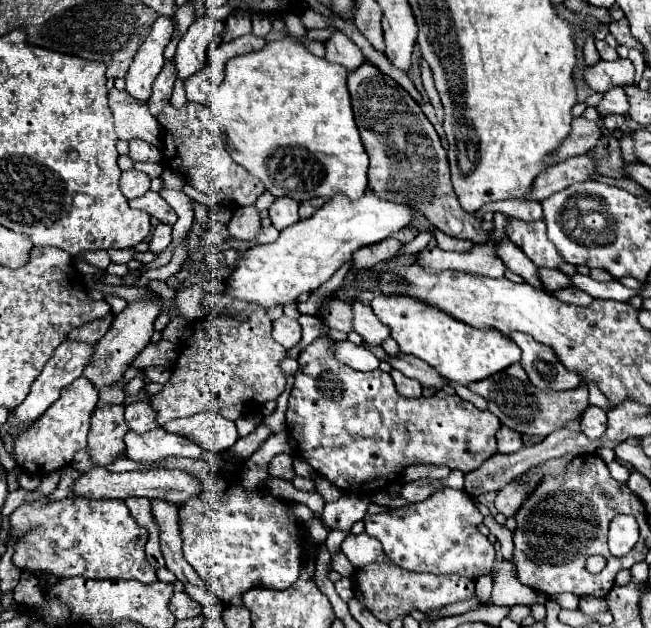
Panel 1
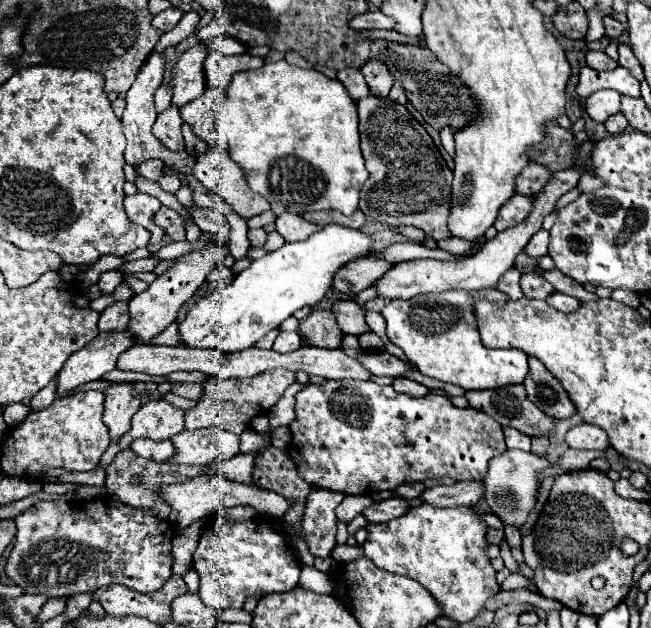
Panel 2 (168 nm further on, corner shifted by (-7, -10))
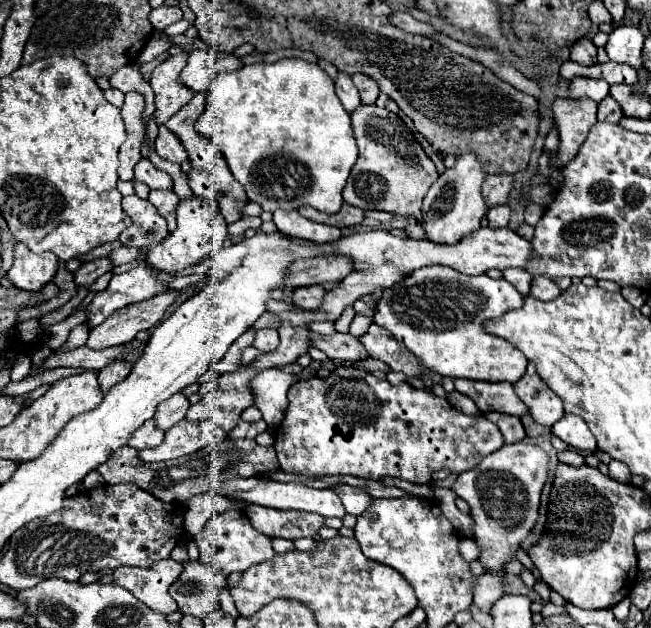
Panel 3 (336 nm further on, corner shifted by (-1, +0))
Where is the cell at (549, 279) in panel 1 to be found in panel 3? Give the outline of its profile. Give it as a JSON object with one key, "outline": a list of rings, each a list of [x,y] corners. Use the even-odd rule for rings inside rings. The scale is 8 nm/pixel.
{"outline":[[[509,268],[509,270],[503,270],[503,278],[507,282],[511,282],[523,296],[529,294],[529,288],[531,288],[531,274],[525,272],[523,268]]]}

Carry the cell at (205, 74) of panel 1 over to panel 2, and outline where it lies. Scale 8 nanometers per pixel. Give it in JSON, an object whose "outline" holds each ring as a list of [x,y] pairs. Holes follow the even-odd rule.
{"outline":[[[207,88],[203,96],[199,96],[197,100],[191,100],[189,104],[185,104],[181,108],[181,116],[183,122],[191,124],[193,132],[203,138],[205,142],[213,142],[213,132],[215,132],[215,116],[213,116],[213,104],[215,98],[221,94],[219,88]]]}

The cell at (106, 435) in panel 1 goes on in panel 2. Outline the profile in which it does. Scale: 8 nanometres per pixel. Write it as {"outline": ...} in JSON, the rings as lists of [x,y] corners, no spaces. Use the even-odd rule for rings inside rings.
{"outline":[[[117,384],[105,392],[103,424],[109,428],[111,442],[117,442],[131,428],[131,418],[139,408],[141,400],[131,384]]]}

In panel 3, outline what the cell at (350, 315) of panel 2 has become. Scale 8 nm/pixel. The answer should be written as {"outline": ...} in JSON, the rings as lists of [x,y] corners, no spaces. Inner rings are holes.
{"outline":[[[315,284],[315,286],[303,286],[303,288],[295,288],[293,290],[293,306],[297,308],[305,308],[305,310],[315,310],[319,308],[321,300],[325,296],[325,290]]]}

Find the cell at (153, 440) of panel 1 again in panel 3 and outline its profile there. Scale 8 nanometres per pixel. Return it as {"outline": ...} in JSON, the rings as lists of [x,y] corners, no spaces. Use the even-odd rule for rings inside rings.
{"outline":[[[147,420],[141,428],[135,430],[135,434],[129,440],[131,448],[143,450],[143,448],[153,448],[163,442],[163,430],[155,426],[155,420]]]}

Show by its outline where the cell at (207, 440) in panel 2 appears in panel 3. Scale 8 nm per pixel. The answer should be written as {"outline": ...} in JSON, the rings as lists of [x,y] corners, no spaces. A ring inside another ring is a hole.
{"outline":[[[183,418],[171,430],[165,432],[163,444],[159,444],[157,448],[139,450],[139,458],[143,462],[173,460],[173,458],[179,458],[179,456],[193,454],[195,450],[199,450],[203,446],[223,442],[225,436],[227,434],[219,426],[209,422],[209,420],[205,420],[205,422],[189,422],[189,420]]]}

